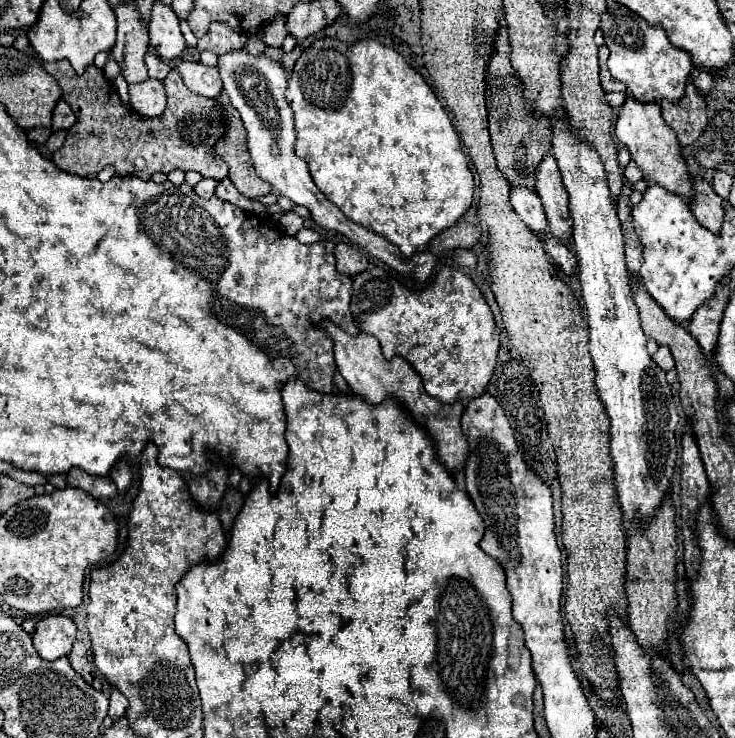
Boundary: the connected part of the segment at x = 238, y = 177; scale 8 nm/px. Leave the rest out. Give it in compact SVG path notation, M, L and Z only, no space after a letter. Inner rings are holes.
M221 92L221 96L217 100L223 102L221 106L223 106L223 110L227 110L225 114L229 118L229 122L227 122L225 136L215 144L215 154L229 164L229 180L235 184L235 188L243 196L261 198L271 192L271 186L267 182L263 182L261 178L257 178L255 168L251 166L251 156L247 150L247 136L245 136L243 122L239 118L239 112L235 108L231 108L225 92Z

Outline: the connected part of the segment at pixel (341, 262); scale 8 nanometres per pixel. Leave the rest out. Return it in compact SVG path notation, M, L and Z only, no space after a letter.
M345 242L335 246L335 258L337 258L337 270L347 276L361 274L369 264L367 256L361 250L357 250L355 246L345 244Z

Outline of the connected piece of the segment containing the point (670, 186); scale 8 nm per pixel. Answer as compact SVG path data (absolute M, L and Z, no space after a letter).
M627 96L615 124L615 136L619 142L627 146L627 150L631 152L631 158L643 170L647 180L667 188L669 192L681 194L687 202L691 200L691 180L681 156L677 134L661 118L661 108L657 102L641 104L641 102L635 102L635 98Z

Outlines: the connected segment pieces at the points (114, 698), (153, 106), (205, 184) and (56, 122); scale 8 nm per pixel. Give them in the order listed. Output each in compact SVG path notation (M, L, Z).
M113 690L109 698L109 716L113 720L119 720L121 716L125 716L125 710L127 710L127 698L119 690Z
M153 78L141 84L131 84L129 96L131 96L131 108L137 114L143 114L147 118L159 118L167 106L165 86L163 82L153 80Z
M203 178L197 186L195 186L195 194L199 194L201 198L211 198L215 194L215 188L217 188L217 182L211 180L211 178Z
M59 100L53 110L53 130L69 130L75 124L75 114L65 100Z

